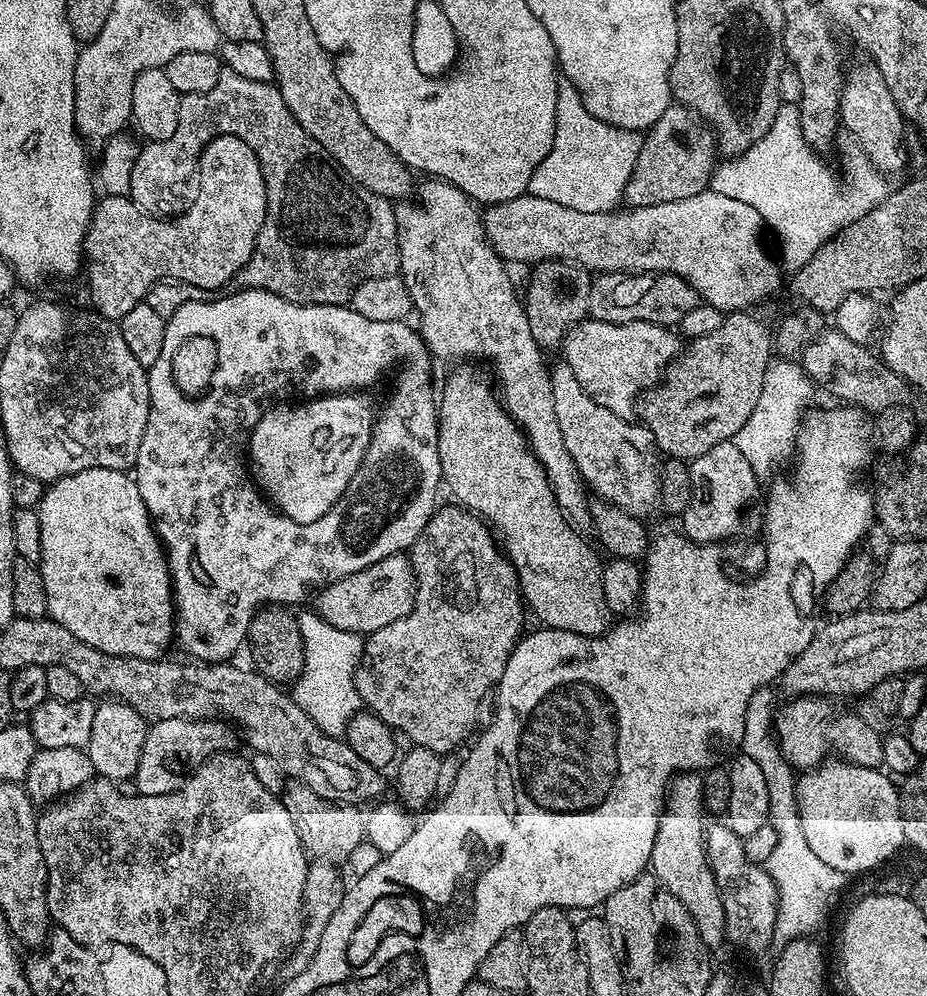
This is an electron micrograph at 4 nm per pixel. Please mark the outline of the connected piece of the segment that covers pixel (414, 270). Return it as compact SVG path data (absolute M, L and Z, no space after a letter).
M428 178L423 181L425 184L418 188L418 196L420 192L420 201L417 204L413 202L400 202L395 205L396 210L396 237L398 238L398 250L400 251L400 271L408 293L412 299L412 307L415 315L420 315L420 324L418 323L418 331L420 337L424 339L424 345L428 347L429 353L433 357L441 356L444 360L460 360L456 362L476 362L472 360L485 360L486 363L492 364L492 368L496 371L496 376L500 379L500 388L498 384L498 395L503 403L505 410L511 414L512 419L516 421L516 425L524 431L524 435L528 437L528 444L532 448L532 452L538 458L538 462L546 470L550 486L554 490L554 496L558 502L560 509L564 515L568 517L572 527L577 530L591 529L594 521L592 518L592 510L590 507L589 489L583 477L580 476L578 466L575 465L574 458L570 456L569 450L566 450L566 444L563 442L561 427L558 426L557 415L554 414L554 399L551 393L551 374L549 365L544 365L545 353L538 346L538 342L534 342L534 334L530 334L530 322L524 313L524 306L521 297L516 297L516 288L512 285L512 280L508 277L505 261L488 244L488 239L484 236L484 222L481 213L478 211L474 201L464 193L460 188L455 188L453 184L439 178Z

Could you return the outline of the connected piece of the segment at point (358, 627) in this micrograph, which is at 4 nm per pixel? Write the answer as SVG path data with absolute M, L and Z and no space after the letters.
M404 554L382 558L382 562L374 562L319 589L315 600L315 611L320 613L323 620L330 622L330 626L361 634L382 630L382 626L390 626L390 622L405 620L414 606L416 575L412 569L412 561Z

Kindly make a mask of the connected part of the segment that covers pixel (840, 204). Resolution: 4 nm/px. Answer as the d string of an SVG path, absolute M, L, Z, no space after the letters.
M782 110L758 142L739 156L725 159L712 174L711 191L738 198L738 202L758 210L765 229L771 235L773 232L780 243L778 260L788 274L806 266L822 245L843 228L858 222L858 218L866 218L890 191L889 185L884 185L885 173L879 172L859 150L852 150L844 160L844 184L819 159L823 160L802 134L799 115Z

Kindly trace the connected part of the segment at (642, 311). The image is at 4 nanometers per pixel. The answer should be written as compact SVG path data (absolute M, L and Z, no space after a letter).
M602 272L590 286L588 316L593 320L625 324L626 322L650 322L665 326L679 325L680 319L698 303L695 290L682 278L668 272Z

